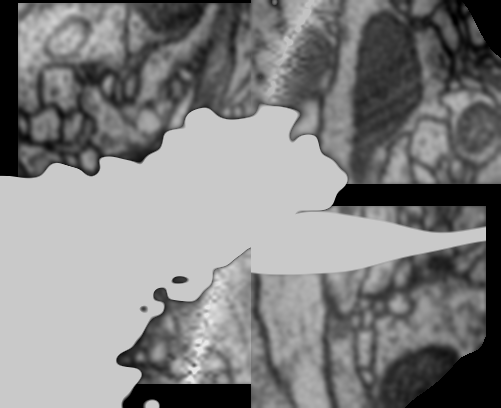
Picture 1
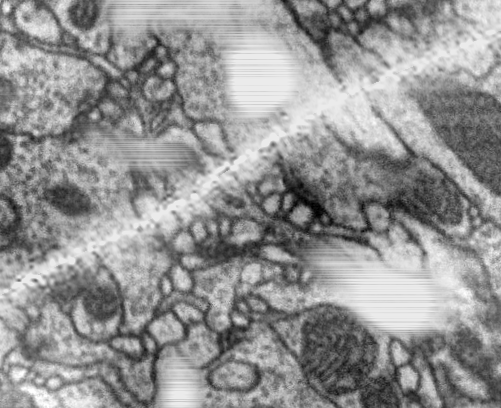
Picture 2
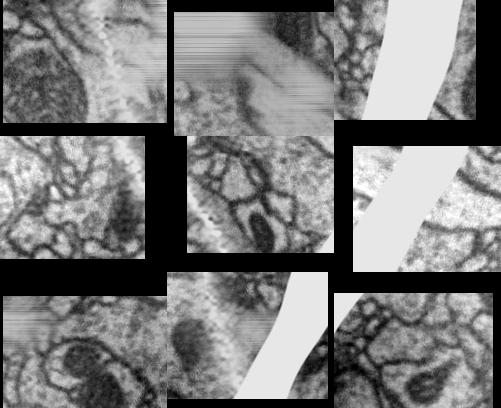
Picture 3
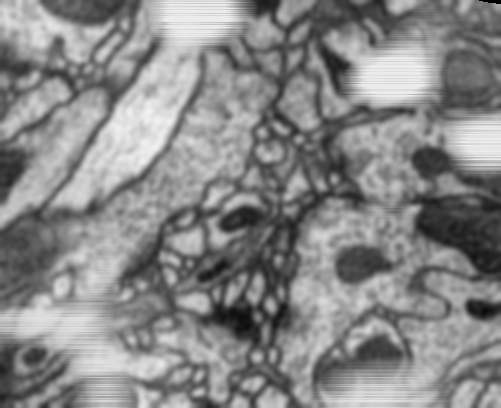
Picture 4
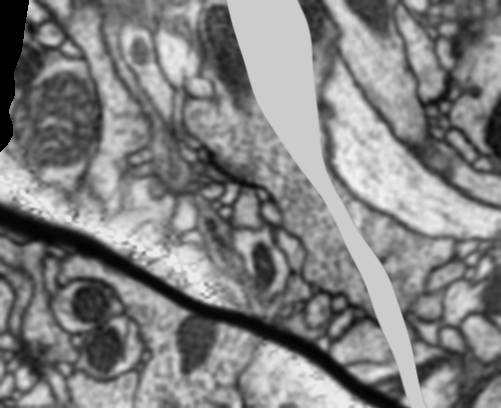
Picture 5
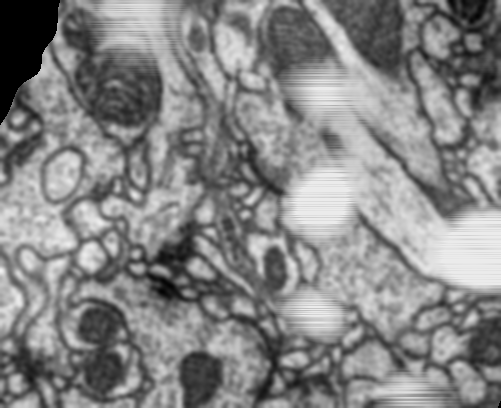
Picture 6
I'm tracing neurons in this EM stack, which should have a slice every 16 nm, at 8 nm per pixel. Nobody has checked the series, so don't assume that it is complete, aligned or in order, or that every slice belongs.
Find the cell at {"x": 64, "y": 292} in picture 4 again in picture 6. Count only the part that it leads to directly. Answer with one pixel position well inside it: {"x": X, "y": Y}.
{"x": 251, "y": 79}

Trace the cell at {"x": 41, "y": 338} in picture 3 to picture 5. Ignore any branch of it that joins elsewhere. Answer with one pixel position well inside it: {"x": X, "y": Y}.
{"x": 49, "y": 271}

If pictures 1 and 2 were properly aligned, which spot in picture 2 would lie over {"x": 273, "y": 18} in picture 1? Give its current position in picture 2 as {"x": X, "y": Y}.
{"x": 412, "y": 247}

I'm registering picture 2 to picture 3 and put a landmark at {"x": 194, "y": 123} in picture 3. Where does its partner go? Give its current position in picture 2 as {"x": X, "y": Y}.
{"x": 345, "y": 199}

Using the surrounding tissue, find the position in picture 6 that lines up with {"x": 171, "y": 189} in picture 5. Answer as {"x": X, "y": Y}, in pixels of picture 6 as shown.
{"x": 204, "y": 178}

